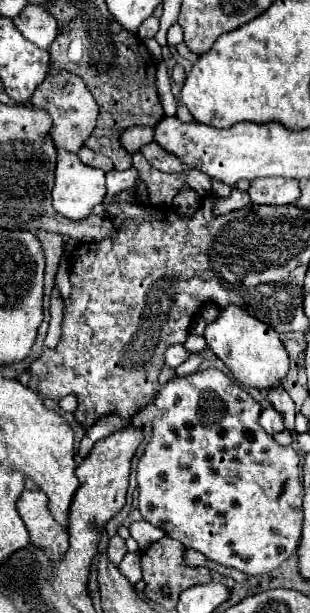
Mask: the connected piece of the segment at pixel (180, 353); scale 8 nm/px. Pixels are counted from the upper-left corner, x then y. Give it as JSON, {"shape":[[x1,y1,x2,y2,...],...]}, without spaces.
{"shape":[[172,345,166,349,164,357,166,357,166,365,168,367,178,367,182,361,186,361,190,355,190,351,186,351,182,345]]}

